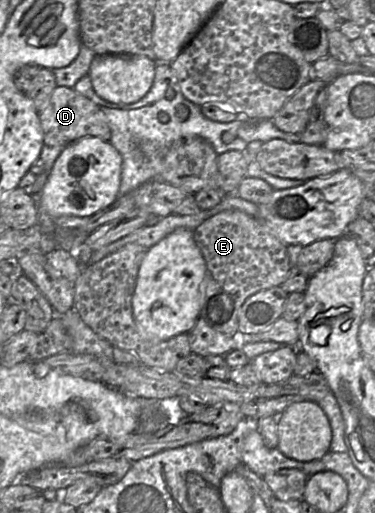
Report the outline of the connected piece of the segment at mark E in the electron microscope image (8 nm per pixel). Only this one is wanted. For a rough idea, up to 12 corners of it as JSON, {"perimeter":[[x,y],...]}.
{"perimeter":[[227,210],[193,232],[206,262],[199,317],[229,336],[245,300],[280,286],[287,246]]}

